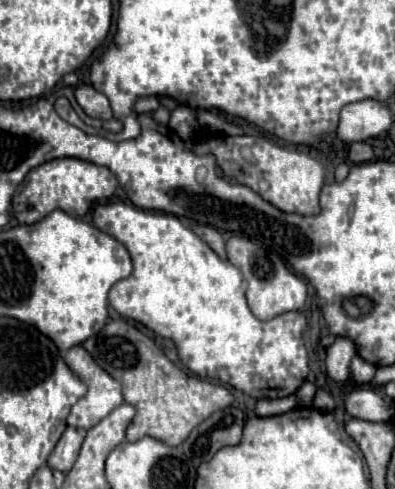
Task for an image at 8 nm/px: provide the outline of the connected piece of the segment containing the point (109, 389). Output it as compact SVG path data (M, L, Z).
M73 346L67 354L65 354L65 362L69 364L69 368L87 384L87 394L71 408L71 414L67 418L69 426L77 426L77 428L85 428L89 430L91 426L95 426L99 420L103 420L113 408L117 408L123 402L123 394L121 394L121 384L111 378L103 368L99 368L95 364L95 360L89 356L89 352L85 352L83 346Z

